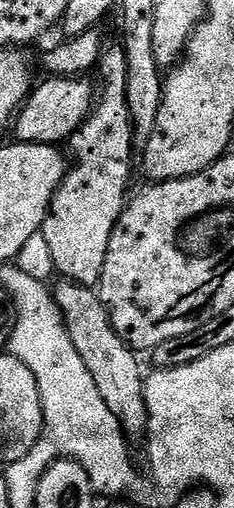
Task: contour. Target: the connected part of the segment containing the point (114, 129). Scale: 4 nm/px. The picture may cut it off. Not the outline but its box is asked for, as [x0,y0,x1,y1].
[39,44,135,287]

